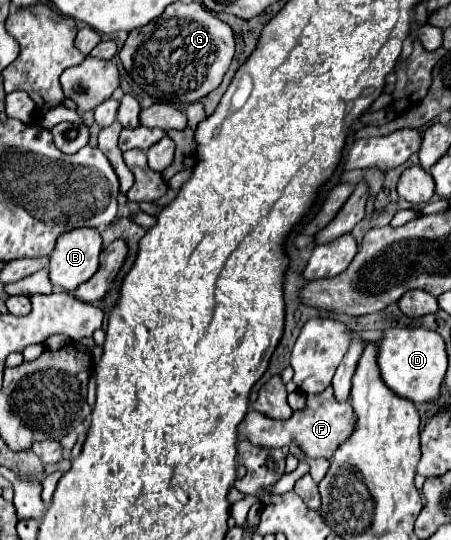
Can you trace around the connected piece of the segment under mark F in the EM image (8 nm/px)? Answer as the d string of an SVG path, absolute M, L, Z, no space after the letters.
M332 387L322 391L320 395L308 395L306 397L306 409L294 411L294 415L288 421L276 421L266 415L260 415L258 411L250 411L246 419L240 425L240 433L248 435L248 441L268 447L268 449L282 449L290 443L298 443L308 457L326 457L330 459L338 445L352 433L354 429L354 411L350 401L338 403L334 399Z

